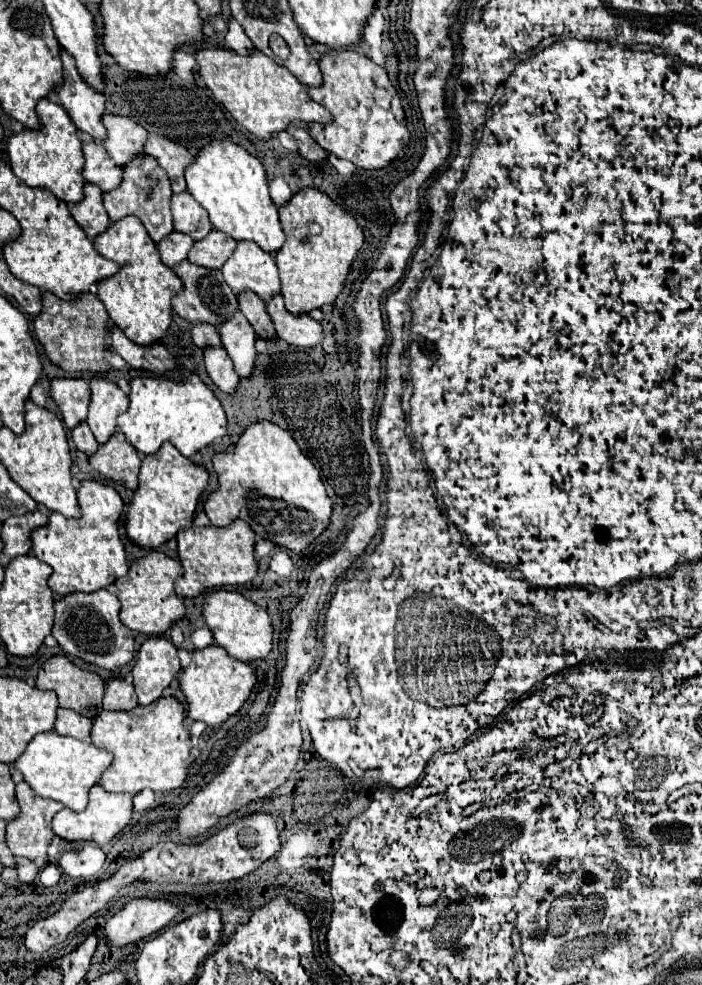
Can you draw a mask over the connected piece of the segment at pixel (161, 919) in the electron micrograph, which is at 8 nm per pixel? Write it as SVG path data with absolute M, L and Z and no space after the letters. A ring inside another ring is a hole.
M135 898L107 920L107 940L113 946L125 946L141 938L147 938L161 930L165 924L169 924L173 916L179 914L179 910L181 906L171 900Z

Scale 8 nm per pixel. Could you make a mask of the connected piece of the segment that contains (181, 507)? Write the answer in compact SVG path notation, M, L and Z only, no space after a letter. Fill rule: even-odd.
M163 444L163 448L159 448L159 452L151 456L143 456L139 468L139 486L133 492L125 516L125 534L143 548L159 548L169 538L173 538L181 528L191 526L197 500L207 488L207 482L207 470L185 458L171 444Z

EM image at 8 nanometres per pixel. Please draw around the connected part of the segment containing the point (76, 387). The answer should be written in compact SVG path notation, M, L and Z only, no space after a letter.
M53 378L51 398L61 410L67 428L77 426L87 418L89 406L89 384L83 378Z

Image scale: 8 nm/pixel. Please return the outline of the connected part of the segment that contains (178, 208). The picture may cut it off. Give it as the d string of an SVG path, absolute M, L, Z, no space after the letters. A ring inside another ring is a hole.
M189 192L173 194L173 198L171 198L171 214L173 214L175 230L189 234L193 240L201 240L213 228L205 208L201 208L193 200L193 196L189 196Z

